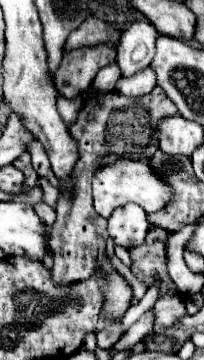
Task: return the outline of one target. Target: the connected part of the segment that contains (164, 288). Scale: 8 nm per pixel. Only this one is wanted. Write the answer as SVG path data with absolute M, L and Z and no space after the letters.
M152 226L146 234L144 244L130 248L130 258L132 258L130 270L132 270L132 274L146 286L158 284L160 296L180 294L176 284L168 276L166 242L168 242L168 232L164 228Z

